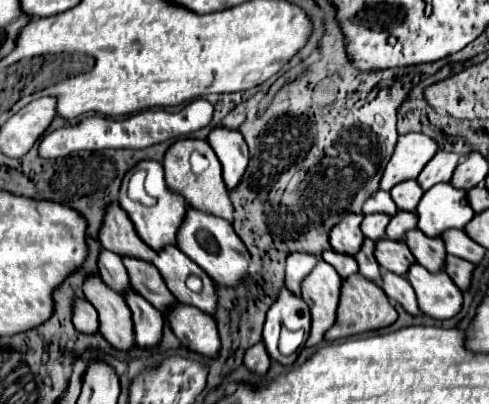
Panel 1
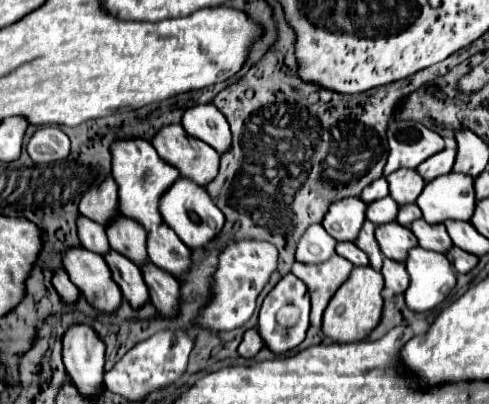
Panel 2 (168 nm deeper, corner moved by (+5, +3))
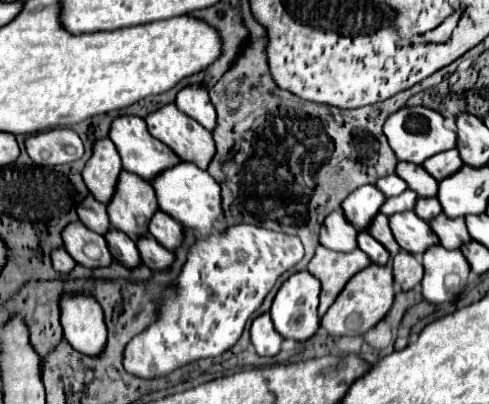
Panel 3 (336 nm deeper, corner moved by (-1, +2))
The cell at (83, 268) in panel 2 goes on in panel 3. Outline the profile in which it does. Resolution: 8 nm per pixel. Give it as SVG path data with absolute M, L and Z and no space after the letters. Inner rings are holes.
M81 221L77 223L69 223L65 229L63 229L63 243L65 243L65 251L75 259L77 265L81 267L89 267L89 269L95 269L95 267L109 267L111 265L111 253L107 249L107 241L101 237L101 235L95 235L93 231L87 231L87 227L83 227ZM87 245L97 245L101 255L99 259L89 259L87 253L85 253L85 247Z

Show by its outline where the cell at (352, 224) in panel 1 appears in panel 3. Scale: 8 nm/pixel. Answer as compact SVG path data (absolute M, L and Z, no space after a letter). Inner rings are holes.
M373 185L361 187L359 191L353 191L343 203L343 215L345 219L357 227L359 231L365 231L373 217L379 213L379 207L385 203L385 197L381 195L381 191L377 191Z

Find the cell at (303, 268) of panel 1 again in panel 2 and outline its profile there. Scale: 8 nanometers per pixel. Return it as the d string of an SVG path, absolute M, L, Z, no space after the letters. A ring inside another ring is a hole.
M313 224L299 240L297 260L311 262L311 264L325 262L335 254L335 246L337 246L337 240L331 234L327 234L327 230L321 224Z

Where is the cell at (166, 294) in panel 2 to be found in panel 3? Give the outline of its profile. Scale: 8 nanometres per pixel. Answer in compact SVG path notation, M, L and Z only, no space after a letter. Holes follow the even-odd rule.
M143 237L137 241L137 249L139 255L143 259L143 263L153 271L153 273L163 273L171 267L175 255L167 249L163 249L159 243L155 243L155 239L151 237Z

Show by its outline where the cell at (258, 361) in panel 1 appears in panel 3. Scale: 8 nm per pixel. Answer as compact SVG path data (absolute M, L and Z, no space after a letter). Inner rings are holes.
M269 313L259 315L253 325L251 325L251 343L257 351L257 355L277 355L279 353L279 345L281 345L283 337L275 331Z

